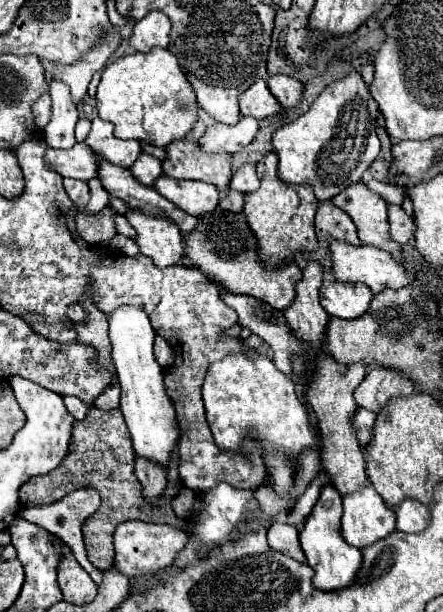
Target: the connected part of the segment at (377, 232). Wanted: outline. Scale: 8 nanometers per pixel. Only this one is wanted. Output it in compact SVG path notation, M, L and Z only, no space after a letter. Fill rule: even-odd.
M355 183L347 187L347 191L341 191L341 195L333 199L333 203L353 219L361 243L389 251L397 261L405 259L401 245L395 243L389 235L387 203L379 195L369 191L363 183Z

